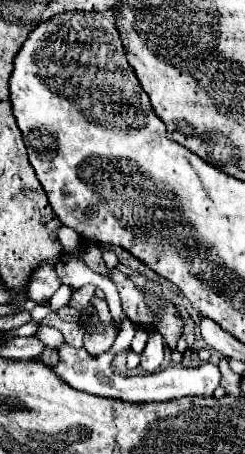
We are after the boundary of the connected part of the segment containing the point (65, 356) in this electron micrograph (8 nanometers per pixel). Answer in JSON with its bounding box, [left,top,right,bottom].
[52,315,220,403]

